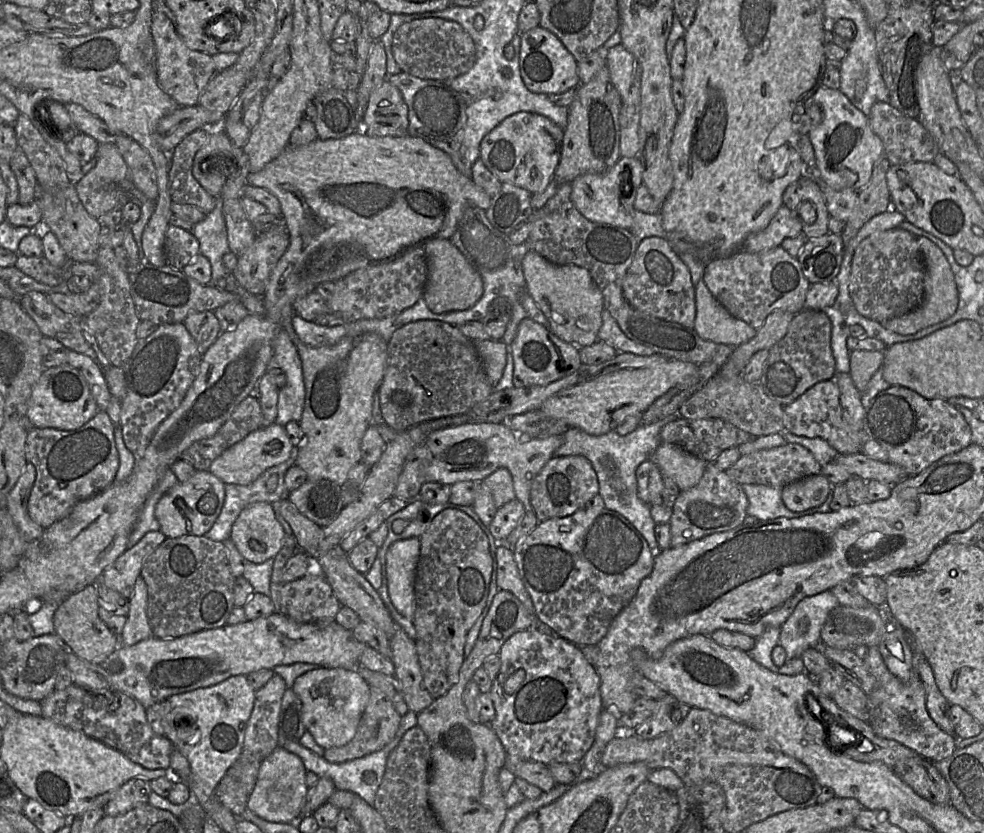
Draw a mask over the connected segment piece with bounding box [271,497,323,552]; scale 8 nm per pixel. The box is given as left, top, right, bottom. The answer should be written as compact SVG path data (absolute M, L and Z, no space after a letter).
M287 497L271 505L291 526L298 547L304 552L307 548L315 548L322 537L322 527L304 516Z

